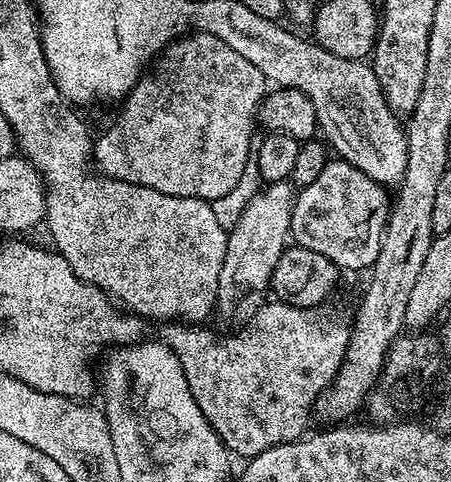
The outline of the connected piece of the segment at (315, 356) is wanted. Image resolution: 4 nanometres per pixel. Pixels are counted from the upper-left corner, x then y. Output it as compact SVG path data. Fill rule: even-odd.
M274 300L272 304L262 304L256 310L256 313L258 312L257 318L254 319L249 333L229 333L225 338L216 337L209 329L201 329L205 327L197 323L169 323L164 326L164 344L173 349L177 358L181 360L181 366L187 375L187 383L191 387L191 395L195 395L195 403L199 403L199 411L203 411L203 415L209 420L209 426L221 436L221 441L230 454L237 456L238 453L241 459L254 457L271 447L282 445L285 441L299 441L306 436L307 430L305 428L309 425L309 416L311 418L314 416L317 396L332 384L345 359L345 352L349 346L350 326L348 324L344 325L341 321L336 321L333 317L328 317L325 313L321 313L325 311L320 308L300 309L299 307L284 305L279 300Z

